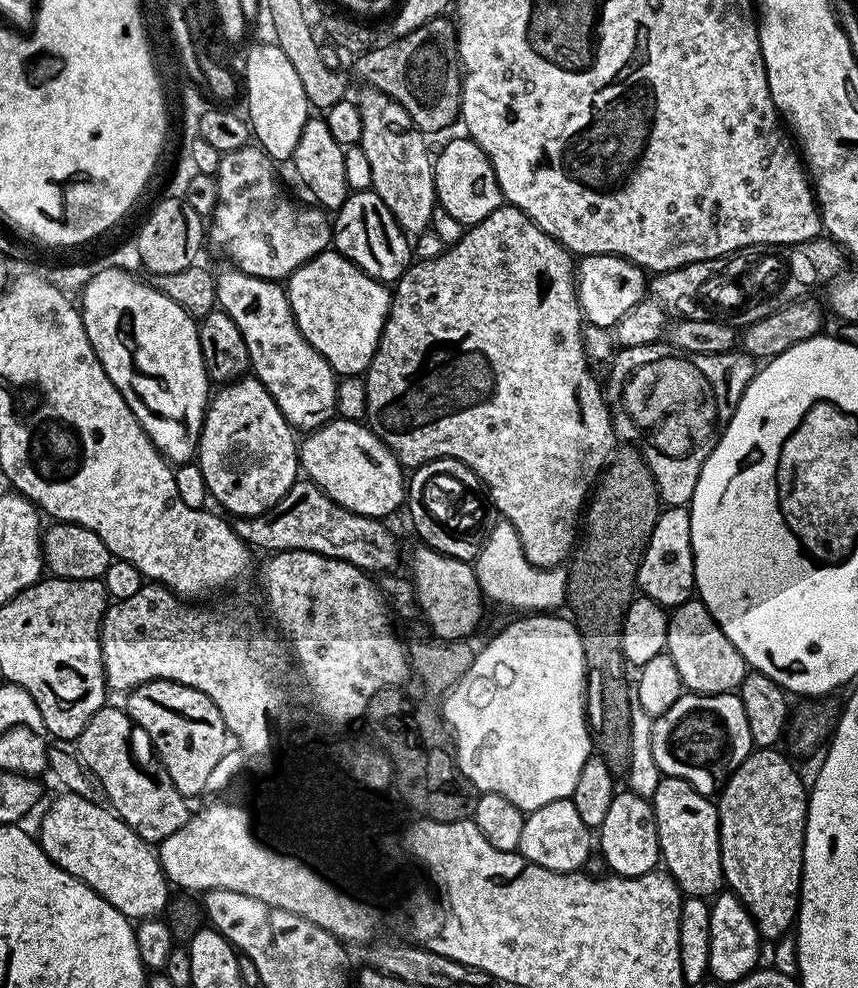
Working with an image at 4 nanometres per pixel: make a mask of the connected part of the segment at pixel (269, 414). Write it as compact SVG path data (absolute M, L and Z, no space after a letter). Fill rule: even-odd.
M245 374L239 380L233 380L221 387L220 392L211 397L208 405L208 411L204 413L204 425L200 428L200 447L198 449L198 463L202 470L202 478L206 478L206 486L208 487L209 497L213 501L217 500L225 513L233 512L232 516L236 518L245 518L262 514L264 511L270 510L282 497L291 490L291 486L298 479L298 473L301 471L300 461L298 459L298 436L292 425L286 422L286 418L282 414L282 410L278 410L278 406L274 402L274 398L266 390L266 386L262 386L262 382L256 379L255 375Z

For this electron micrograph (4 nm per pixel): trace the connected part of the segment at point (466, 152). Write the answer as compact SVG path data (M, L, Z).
M470 138L452 140L440 153L435 153L433 182L436 184L436 203L459 224L471 226L482 222L486 214L494 214L505 203L494 166L490 158Z

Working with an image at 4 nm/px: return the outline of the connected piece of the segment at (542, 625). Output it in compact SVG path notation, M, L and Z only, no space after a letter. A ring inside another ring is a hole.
M524 614L521 620L508 624L484 649L477 651L472 657L470 670L466 670L464 677L443 697L444 712L442 720L450 729L451 739L454 741L456 757L454 763L460 773L471 782L477 793L501 795L525 814L546 806L546 802L558 802L569 799L574 794L574 785L578 782L578 774L582 774L582 766L586 766L588 757L593 755L592 736L588 732L588 717L584 715L584 688L588 684L588 671L582 650L580 631L576 629L571 619L556 616L560 614Z

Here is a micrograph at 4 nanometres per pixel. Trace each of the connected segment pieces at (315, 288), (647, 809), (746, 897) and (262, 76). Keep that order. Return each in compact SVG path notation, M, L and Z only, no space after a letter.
M335 250L318 253L315 258L294 270L286 281L288 301L300 332L308 339L310 346L314 346L314 350L326 358L333 372L341 377L359 376L368 371L368 363L374 358L392 305L392 292L384 288L387 287L381 281L366 275L358 265Z
M627 790L617 791L598 830L598 852L604 855L605 862L612 867L609 869L618 876L641 876L661 863L658 826L649 797Z
M756 748L745 758L732 775L724 781L719 789L718 811L720 814L720 857L722 858L722 870L724 871L724 883L732 893L740 899L746 906L750 918L756 923L757 930L760 931L760 939L764 942L775 942L785 939L788 933L793 931L796 923L796 910L800 906L800 880L804 876L804 827L808 821L808 793L806 780L796 773L796 768L780 753L776 748Z
M268 42L249 50L248 57L244 60L244 76L248 79L246 120L251 127L255 143L263 148L273 161L291 161L298 146L298 138L302 138L302 126L306 126L310 119L306 90L302 90L302 82L298 74L294 74L294 66L290 66L286 54L282 54L277 44Z

